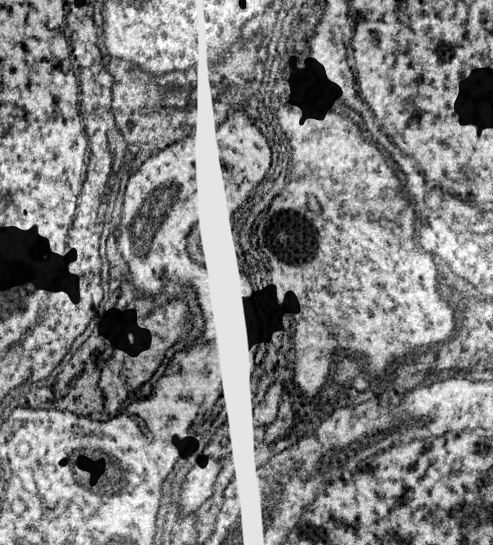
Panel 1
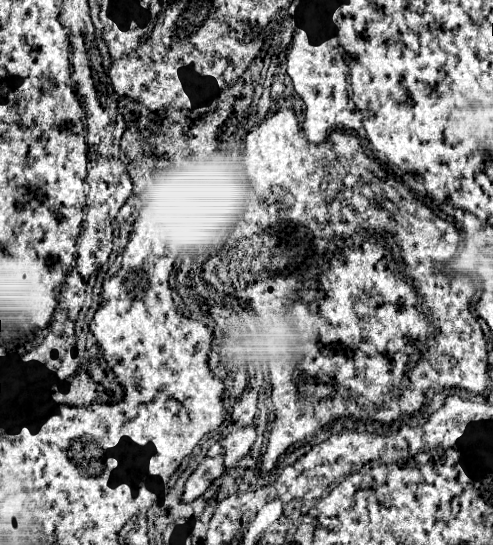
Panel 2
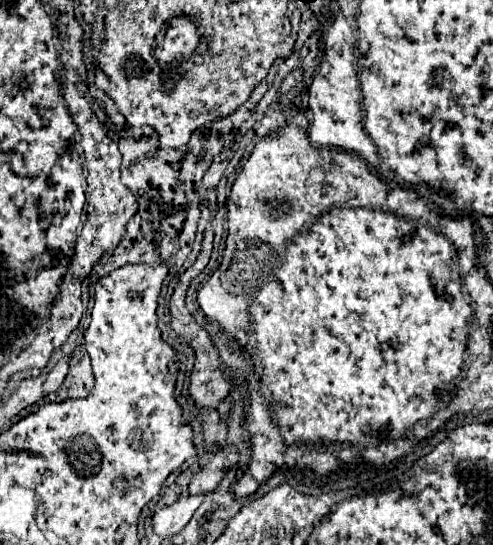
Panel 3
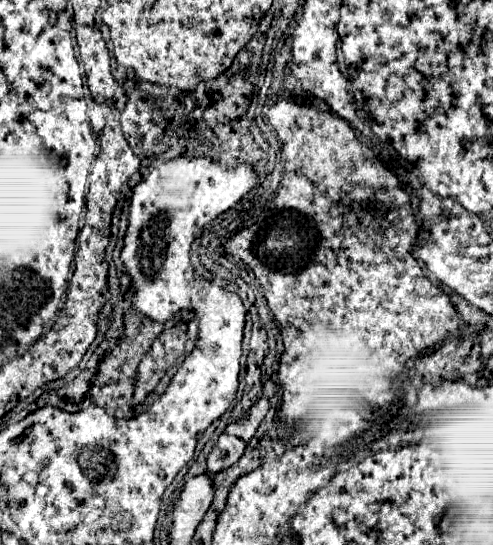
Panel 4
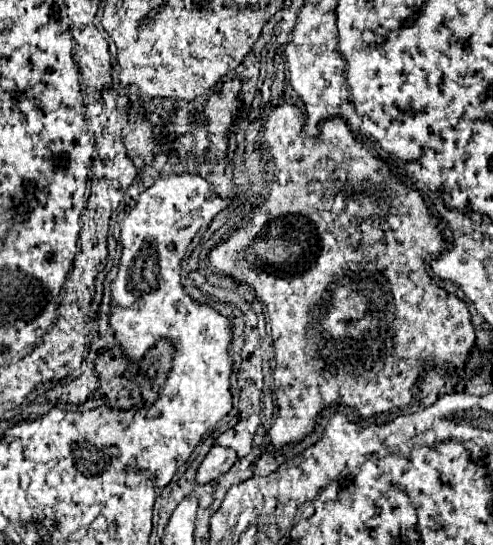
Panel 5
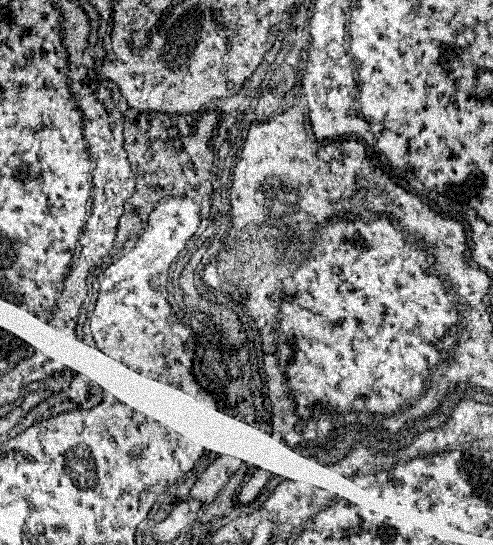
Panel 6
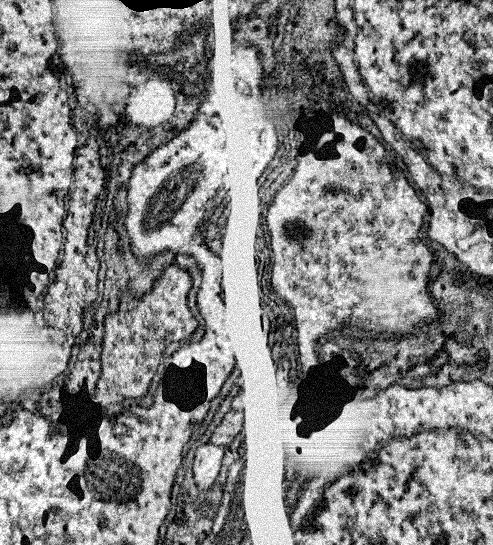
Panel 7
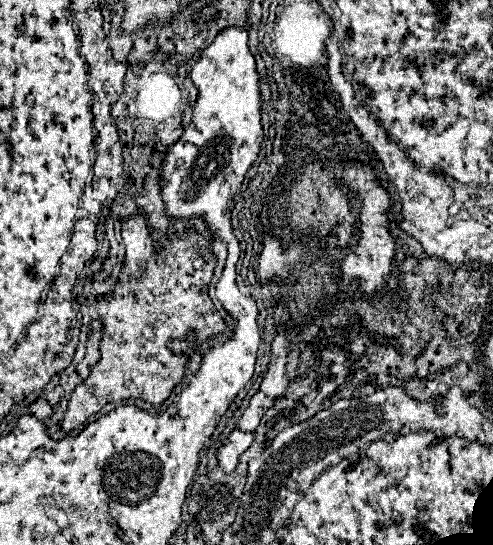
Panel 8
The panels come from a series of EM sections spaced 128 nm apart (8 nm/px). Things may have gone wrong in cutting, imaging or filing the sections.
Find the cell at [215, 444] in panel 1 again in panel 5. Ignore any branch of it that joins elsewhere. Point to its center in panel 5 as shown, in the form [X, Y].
[220, 460]

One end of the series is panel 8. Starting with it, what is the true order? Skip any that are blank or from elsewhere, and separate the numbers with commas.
8, 7, 1, 4, 5, 2, 6, 3

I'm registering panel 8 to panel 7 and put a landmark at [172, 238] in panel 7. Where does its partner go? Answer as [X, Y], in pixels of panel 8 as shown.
[190, 236]

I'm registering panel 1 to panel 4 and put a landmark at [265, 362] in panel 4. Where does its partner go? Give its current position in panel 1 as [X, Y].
[275, 362]

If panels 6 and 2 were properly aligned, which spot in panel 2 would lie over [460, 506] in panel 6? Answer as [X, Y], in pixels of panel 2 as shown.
[458, 510]

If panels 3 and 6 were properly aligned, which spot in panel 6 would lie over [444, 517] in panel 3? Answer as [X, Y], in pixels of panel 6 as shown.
[446, 513]

